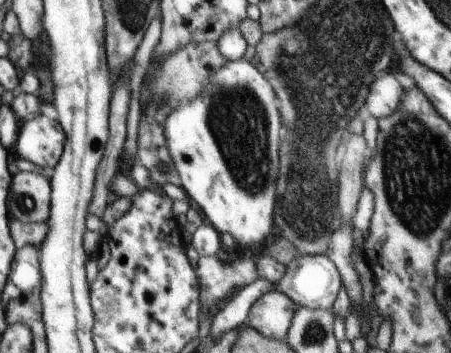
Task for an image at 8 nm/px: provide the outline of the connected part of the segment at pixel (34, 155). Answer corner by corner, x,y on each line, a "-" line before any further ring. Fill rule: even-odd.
39,115
22,124
16,154
37,166
55,168
64,154
67,132
60,120

